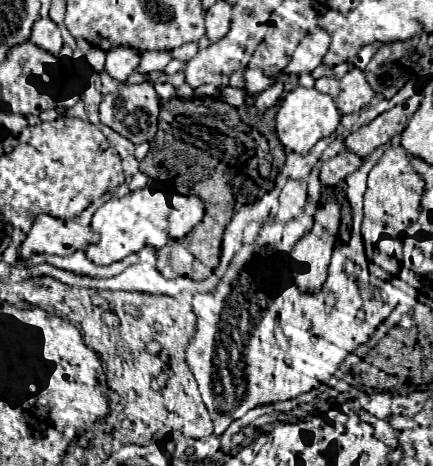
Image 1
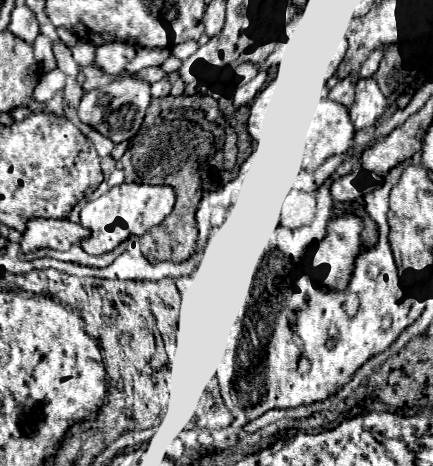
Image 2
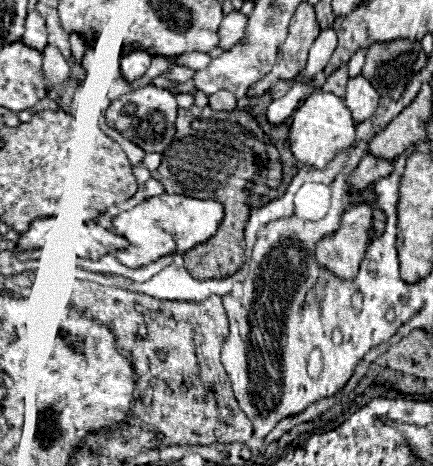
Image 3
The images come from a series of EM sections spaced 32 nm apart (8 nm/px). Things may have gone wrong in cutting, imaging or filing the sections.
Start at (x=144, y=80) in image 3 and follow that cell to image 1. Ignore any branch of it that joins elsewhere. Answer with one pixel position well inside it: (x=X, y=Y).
(x=157, y=61)

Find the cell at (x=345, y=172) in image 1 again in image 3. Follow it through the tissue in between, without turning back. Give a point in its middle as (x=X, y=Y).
(x=372, y=169)

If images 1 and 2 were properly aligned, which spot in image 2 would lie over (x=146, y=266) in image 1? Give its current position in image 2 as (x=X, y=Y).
(x=133, y=256)

